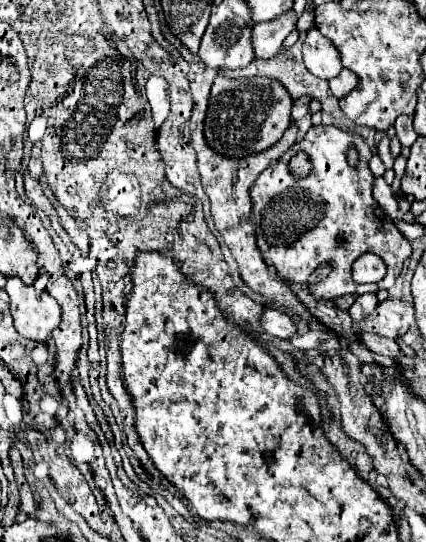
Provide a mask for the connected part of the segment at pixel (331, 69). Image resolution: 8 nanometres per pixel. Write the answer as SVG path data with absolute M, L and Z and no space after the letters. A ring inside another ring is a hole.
M312 26L306 34L302 54L304 54L304 66L318 78L330 80L338 76L342 70L340 54L332 46L332 42L324 38L320 30L316 30L316 26Z

